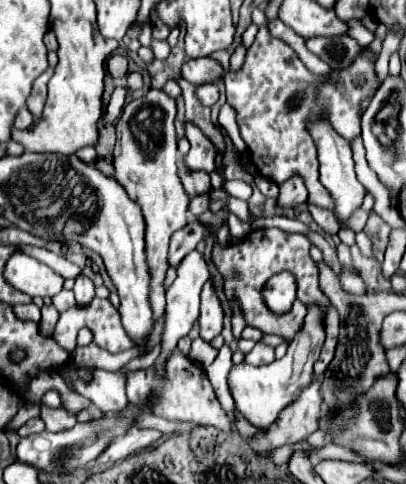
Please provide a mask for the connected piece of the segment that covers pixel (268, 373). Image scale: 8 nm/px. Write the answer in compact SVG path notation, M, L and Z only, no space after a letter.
M311 305L307 307L307 315L303 321L303 327L299 331L299 335L295 335L295 339L291 341L287 355L283 359L277 359L269 365L261 365L261 367L253 367L247 363L239 363L233 365L231 375L229 375L229 387L231 387L231 395L235 399L237 409L255 425L261 429L267 429L277 415L289 405L293 403L299 393L313 381L313 363L319 359L323 341L325 341L325 327L323 327L323 315L325 311L319 305Z

